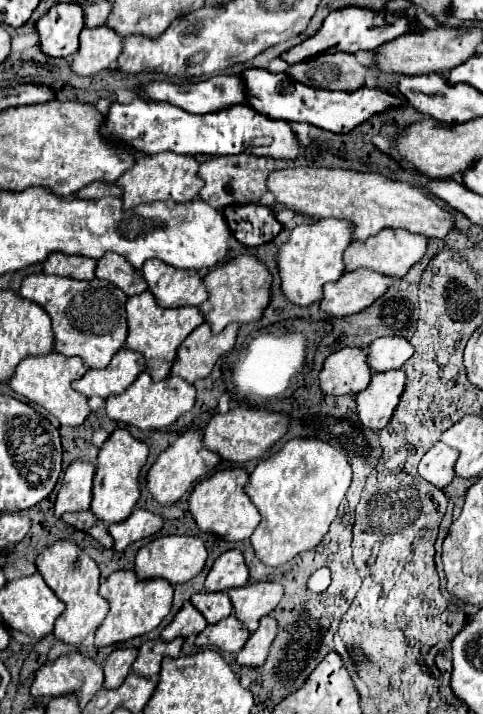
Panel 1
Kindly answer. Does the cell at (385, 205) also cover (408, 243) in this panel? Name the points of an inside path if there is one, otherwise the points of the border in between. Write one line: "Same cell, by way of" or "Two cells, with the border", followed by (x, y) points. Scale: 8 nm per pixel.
Two cells, with the border (353, 241), (367, 240), (370, 236), (375, 236), (384, 228), (404, 229), (414, 234), (421, 234), (429, 239)

